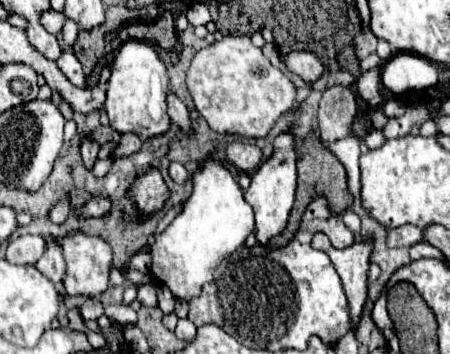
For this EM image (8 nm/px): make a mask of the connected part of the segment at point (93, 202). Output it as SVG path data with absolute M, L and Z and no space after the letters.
M97 196L97 198L91 198L81 210L77 210L81 216L103 216L111 210L111 200L109 198L103 198L103 196Z

